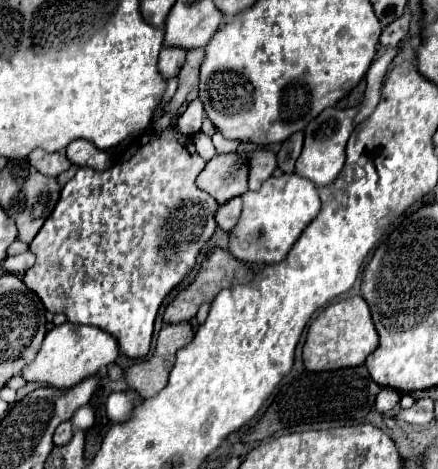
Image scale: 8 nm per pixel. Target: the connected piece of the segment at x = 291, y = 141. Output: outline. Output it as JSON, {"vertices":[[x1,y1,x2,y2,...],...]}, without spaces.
{"vertices":[[295,133,291,135,279,149,277,153,277,161,279,161,279,169,283,173,293,173,293,167,295,167,295,161,301,153,301,145,303,145,303,133]]}

